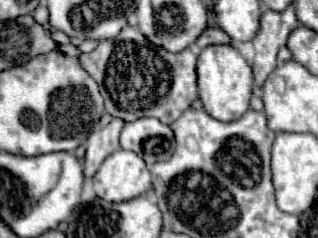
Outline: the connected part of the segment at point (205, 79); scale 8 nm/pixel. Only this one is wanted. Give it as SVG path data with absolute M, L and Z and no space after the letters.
M232 44L206 46L198 56L198 88L204 110L216 120L238 120L250 106L252 96L252 68Z

